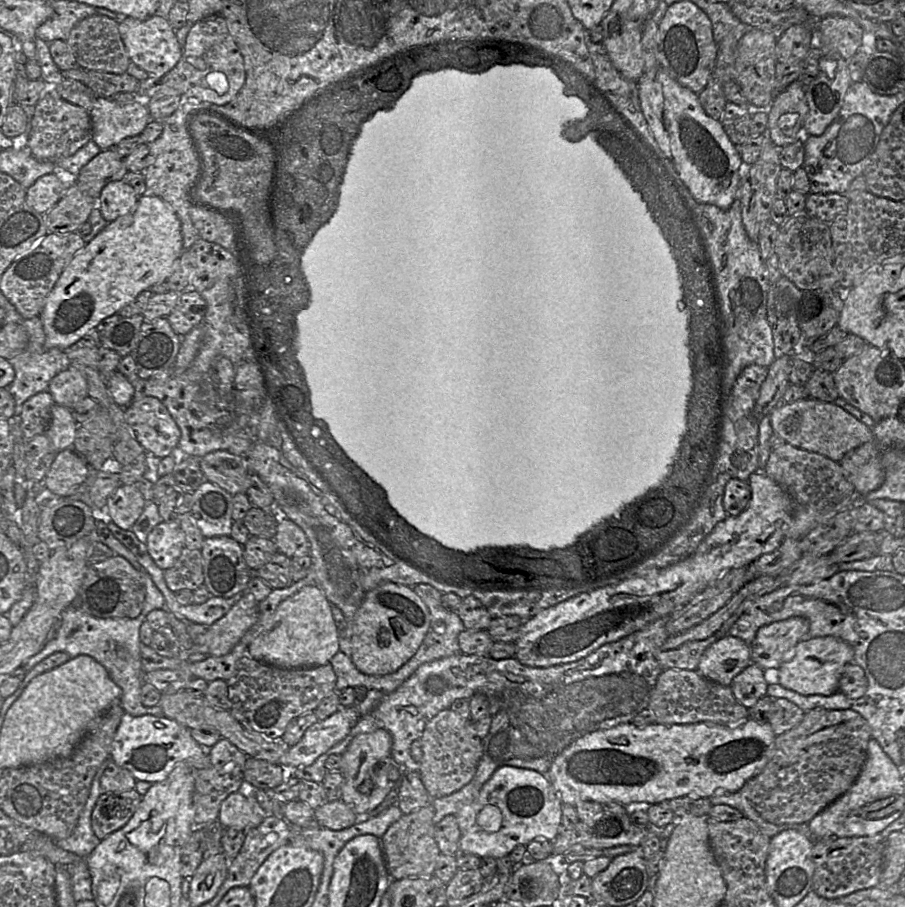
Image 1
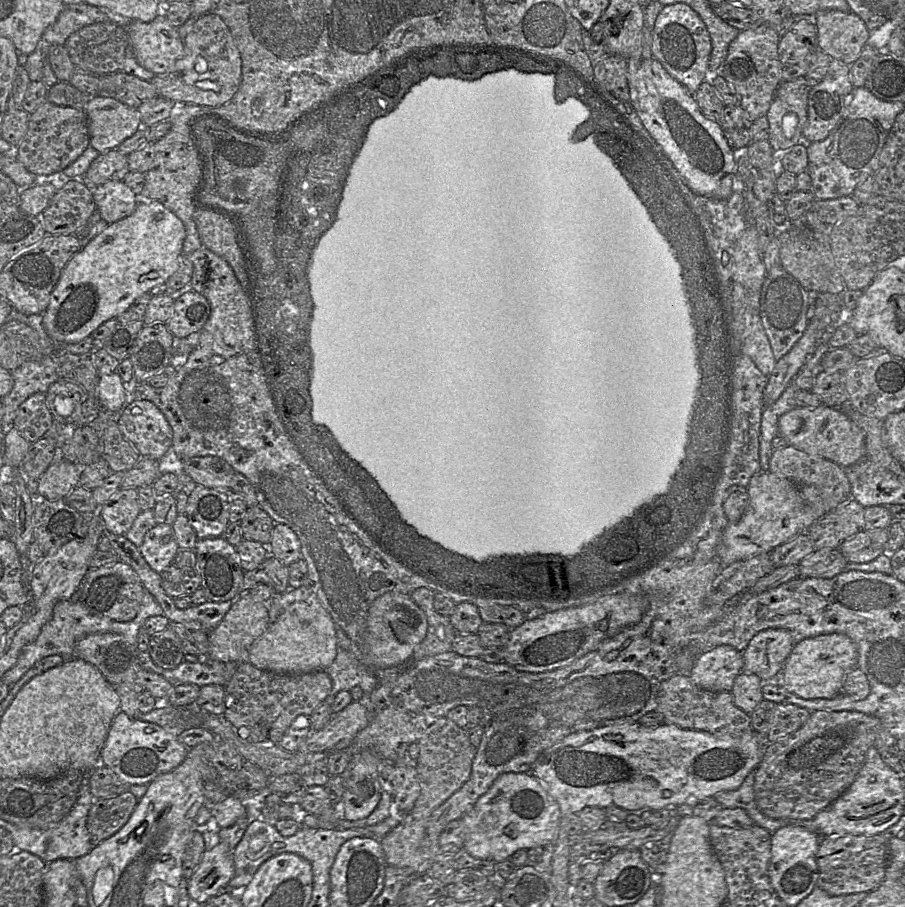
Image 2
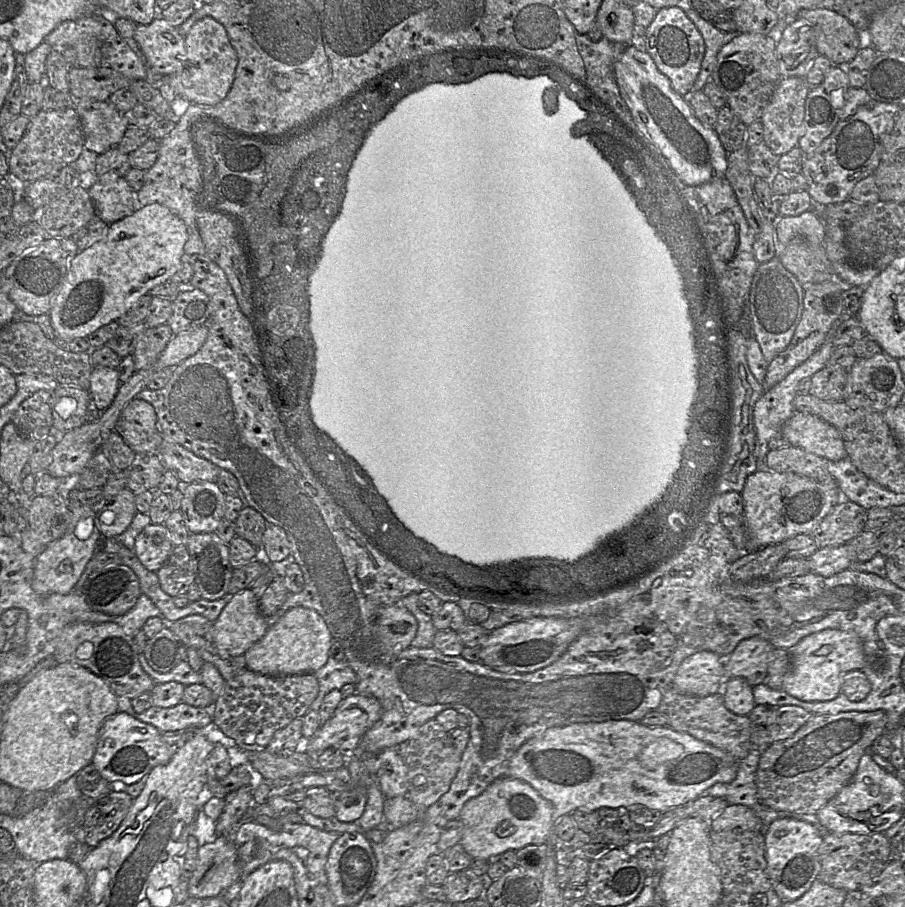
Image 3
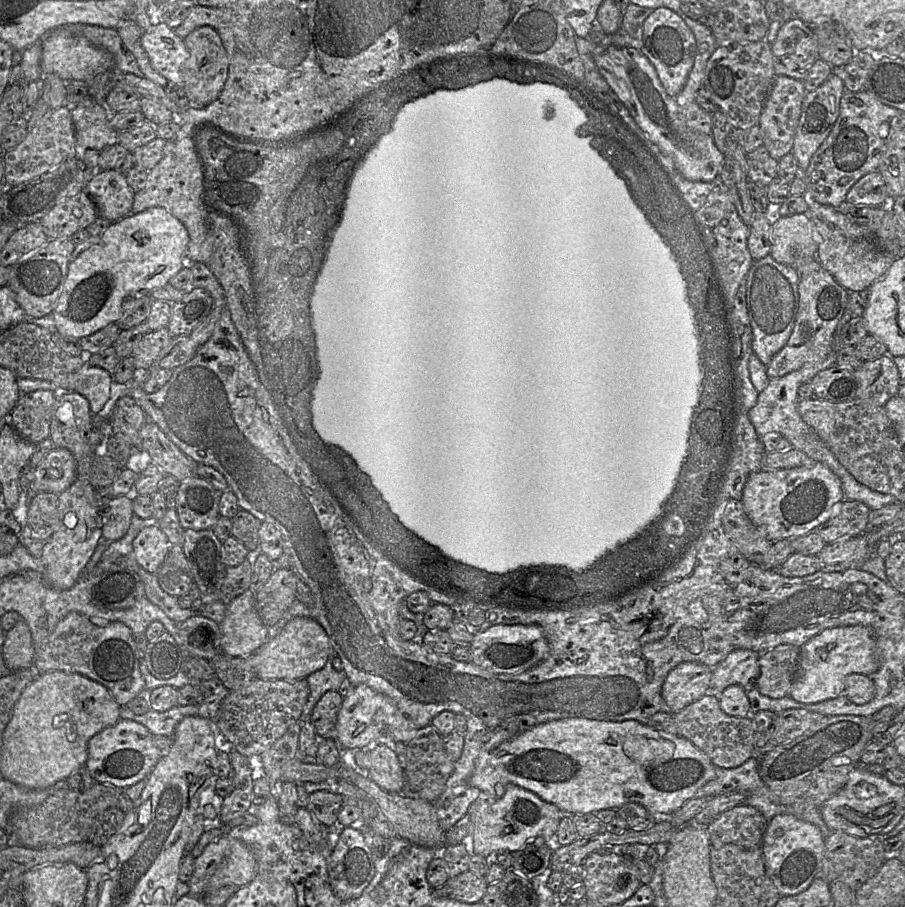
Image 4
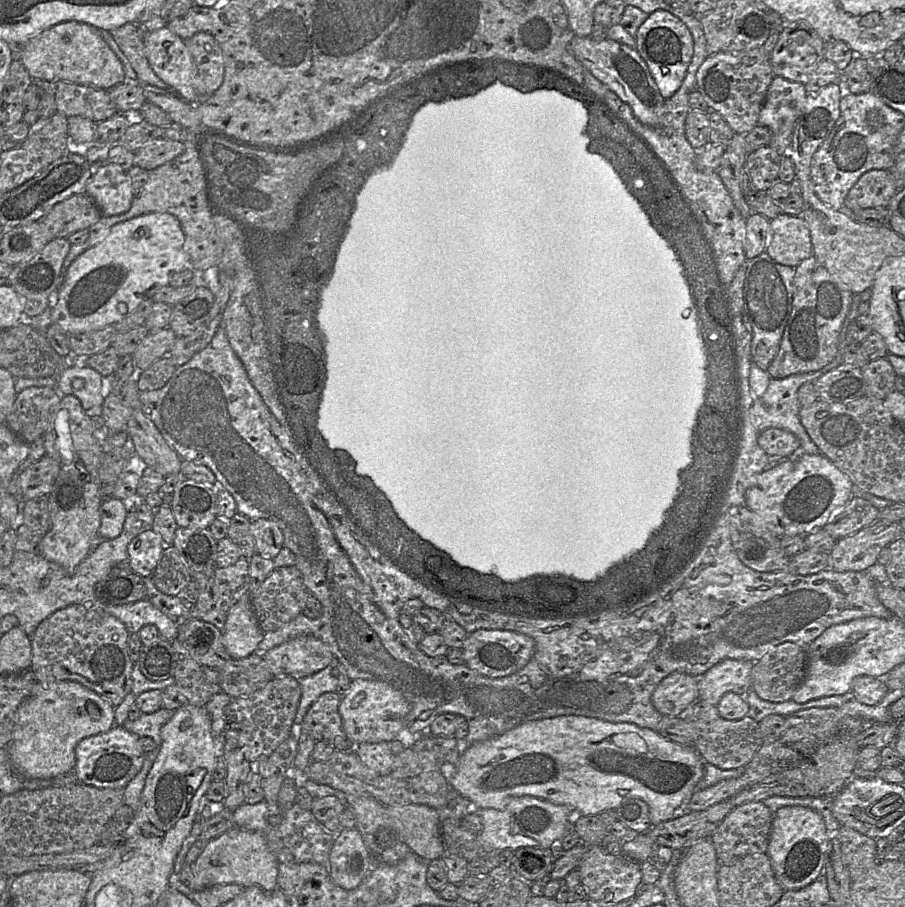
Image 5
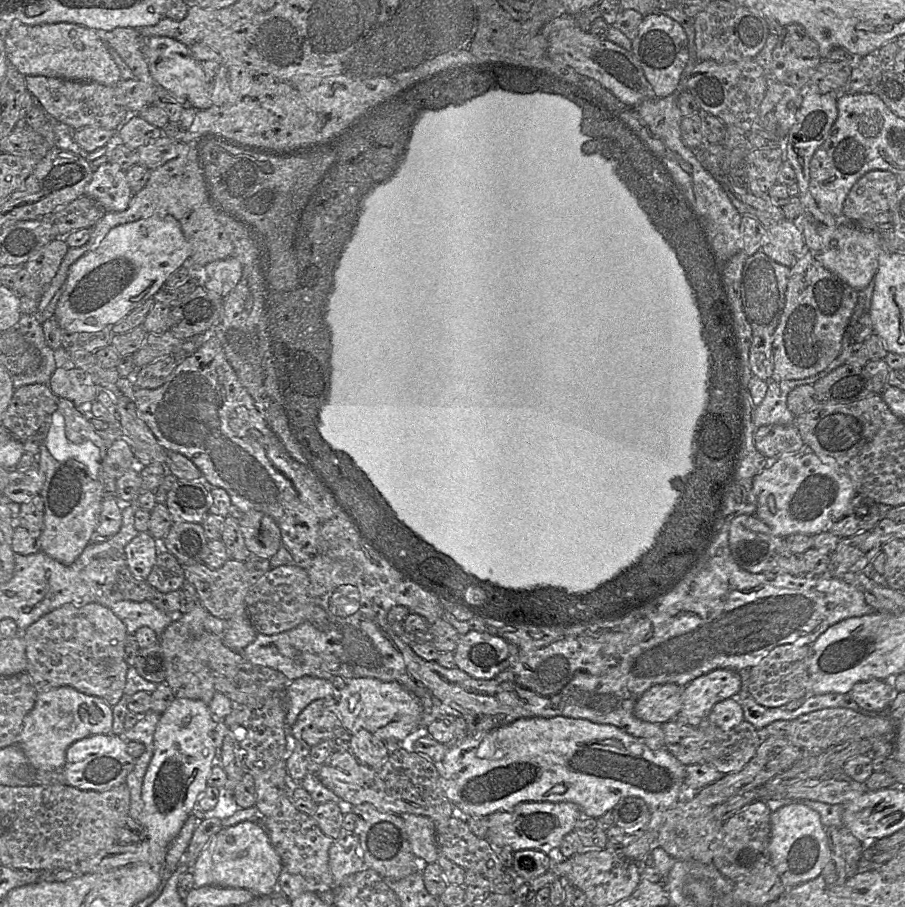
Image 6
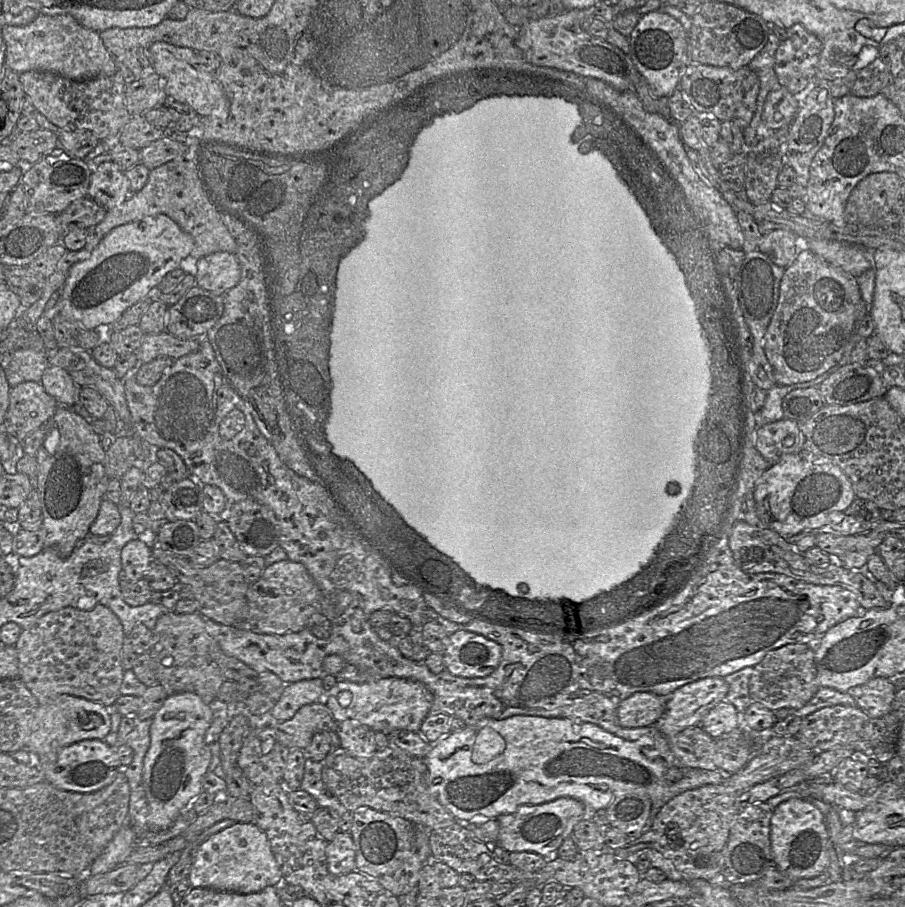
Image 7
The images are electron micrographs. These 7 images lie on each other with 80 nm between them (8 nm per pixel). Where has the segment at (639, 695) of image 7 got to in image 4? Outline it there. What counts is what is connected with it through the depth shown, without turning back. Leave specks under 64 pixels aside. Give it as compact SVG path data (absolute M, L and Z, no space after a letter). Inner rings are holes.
M683 662L669 672L661 695L670 713L682 710L711 692L711 677L712 668L695 662Z

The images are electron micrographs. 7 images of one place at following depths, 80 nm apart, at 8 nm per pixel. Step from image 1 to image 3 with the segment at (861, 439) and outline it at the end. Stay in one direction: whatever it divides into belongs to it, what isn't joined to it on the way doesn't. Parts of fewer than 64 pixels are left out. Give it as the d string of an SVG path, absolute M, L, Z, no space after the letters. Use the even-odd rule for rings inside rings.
M796 412L783 426L783 437L791 446L830 461L847 458L838 430L817 416Z

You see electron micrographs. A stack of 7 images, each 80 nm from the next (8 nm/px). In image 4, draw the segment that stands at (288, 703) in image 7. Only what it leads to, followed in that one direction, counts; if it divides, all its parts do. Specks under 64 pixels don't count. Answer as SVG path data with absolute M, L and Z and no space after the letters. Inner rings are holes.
M331 648L331 653L324 667L306 677L309 685L309 696L299 721L304 722L309 720L313 708L324 693L327 691L337 691L341 683L346 679L343 671L336 671L333 668L332 659L334 655L336 654Z

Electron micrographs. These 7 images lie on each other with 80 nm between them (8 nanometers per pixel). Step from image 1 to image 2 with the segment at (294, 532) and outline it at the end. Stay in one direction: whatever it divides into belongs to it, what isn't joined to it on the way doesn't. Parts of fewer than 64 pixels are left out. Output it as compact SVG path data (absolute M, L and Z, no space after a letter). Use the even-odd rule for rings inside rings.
M275 524L268 546L268 557L274 557L284 566L302 559L301 545L296 534L284 524Z

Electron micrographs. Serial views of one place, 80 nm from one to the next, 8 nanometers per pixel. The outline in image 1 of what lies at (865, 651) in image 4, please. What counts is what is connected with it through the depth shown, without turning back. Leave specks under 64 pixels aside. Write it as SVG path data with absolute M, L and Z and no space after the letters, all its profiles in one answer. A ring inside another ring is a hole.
M813 637L801 640L777 670L777 682L786 689L804 696L830 696L839 690L844 667L854 662L854 650L845 641L834 637Z

